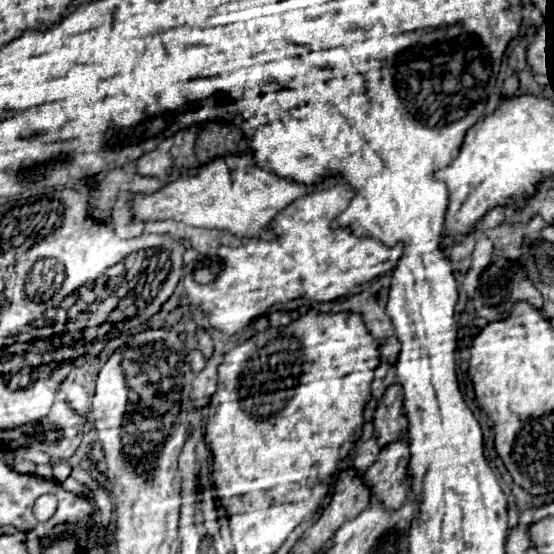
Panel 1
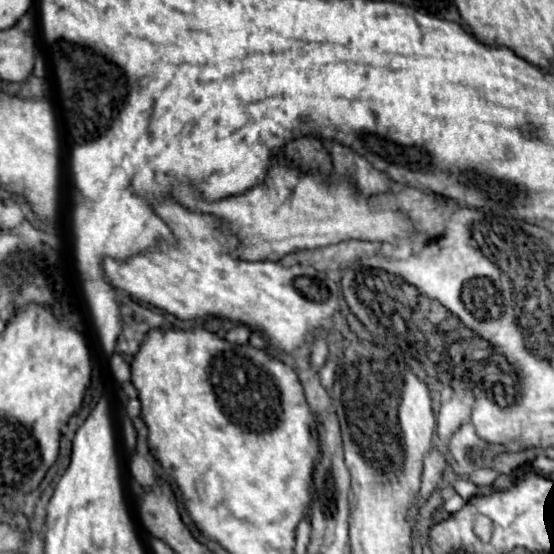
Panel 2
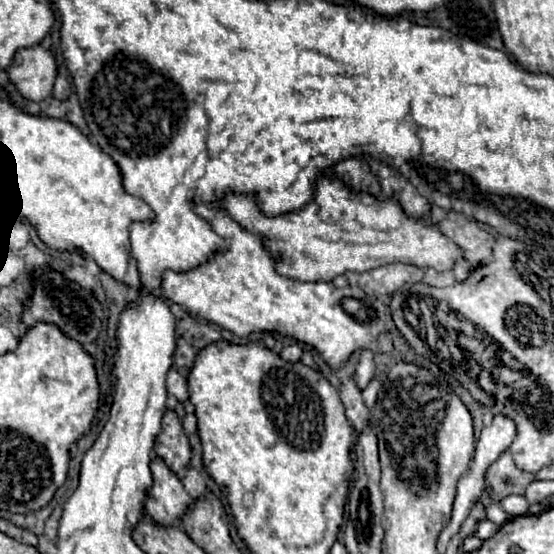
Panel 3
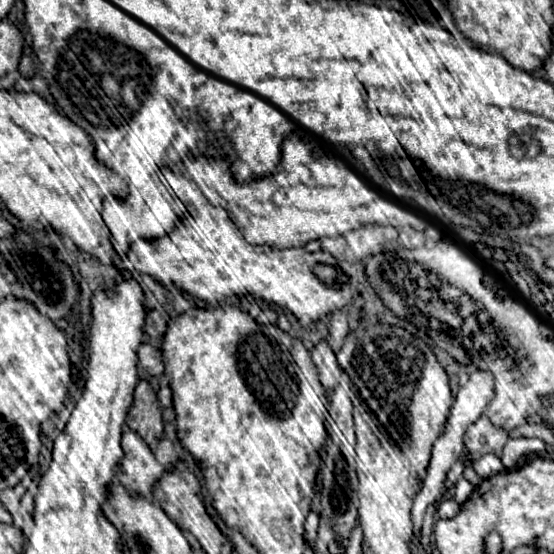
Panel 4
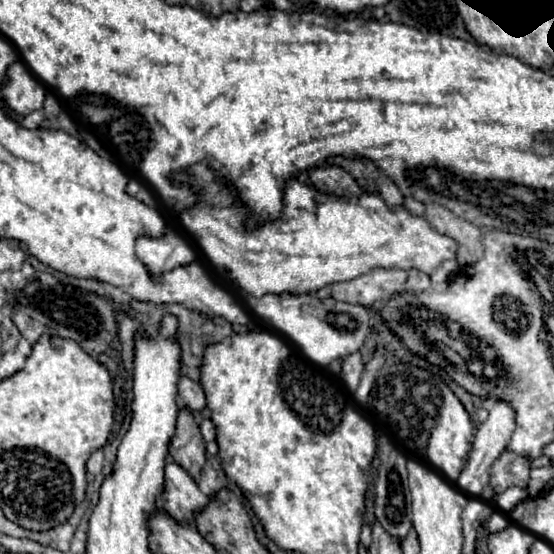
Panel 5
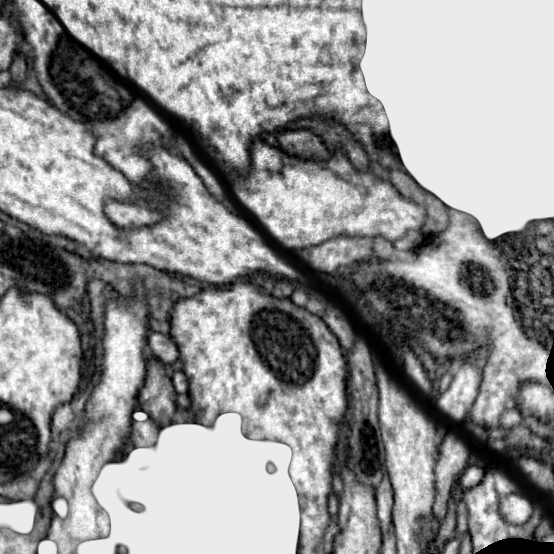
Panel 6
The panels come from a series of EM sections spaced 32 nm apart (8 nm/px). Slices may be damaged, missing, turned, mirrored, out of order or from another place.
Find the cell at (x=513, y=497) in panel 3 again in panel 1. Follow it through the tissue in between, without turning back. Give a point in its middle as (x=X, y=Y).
(x=38, y=457)

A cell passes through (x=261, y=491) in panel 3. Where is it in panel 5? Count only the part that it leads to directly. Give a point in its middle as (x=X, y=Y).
(x=297, y=427)

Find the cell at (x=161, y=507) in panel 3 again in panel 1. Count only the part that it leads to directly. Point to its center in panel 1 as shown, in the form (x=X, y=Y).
(x=388, y=477)

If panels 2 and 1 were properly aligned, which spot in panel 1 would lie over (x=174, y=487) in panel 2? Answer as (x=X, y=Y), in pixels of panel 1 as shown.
(x=337, y=469)

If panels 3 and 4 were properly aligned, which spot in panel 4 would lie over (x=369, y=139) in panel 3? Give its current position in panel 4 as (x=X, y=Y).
(x=323, y=125)

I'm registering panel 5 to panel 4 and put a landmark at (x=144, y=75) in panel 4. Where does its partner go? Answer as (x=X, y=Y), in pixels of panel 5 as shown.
(x=142, y=134)

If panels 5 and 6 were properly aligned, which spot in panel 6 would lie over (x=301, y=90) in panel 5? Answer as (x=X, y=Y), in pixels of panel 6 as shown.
(x=269, y=55)

